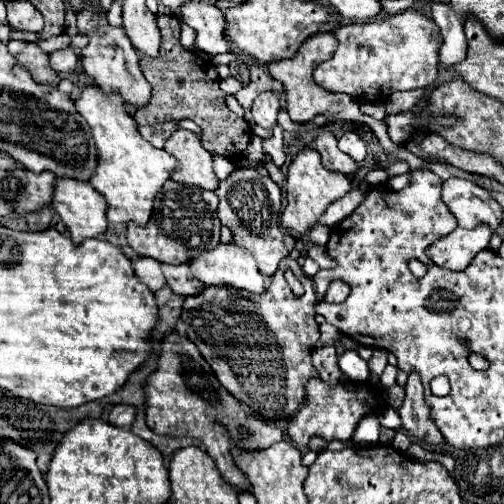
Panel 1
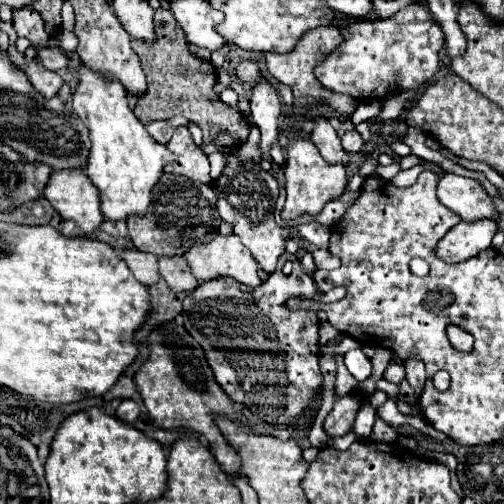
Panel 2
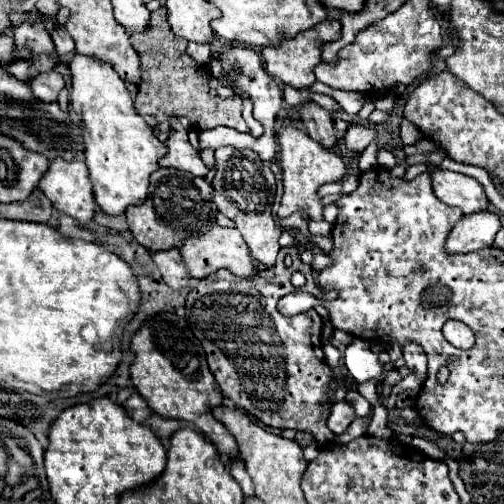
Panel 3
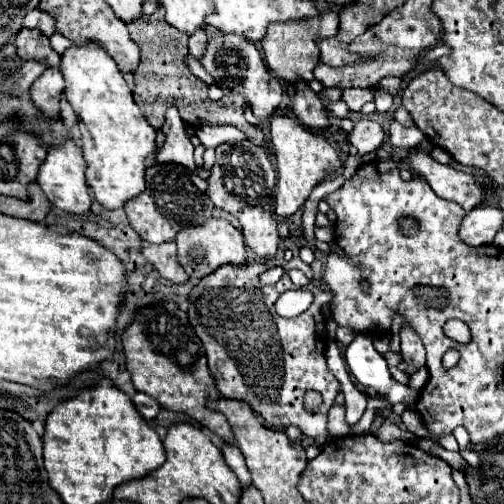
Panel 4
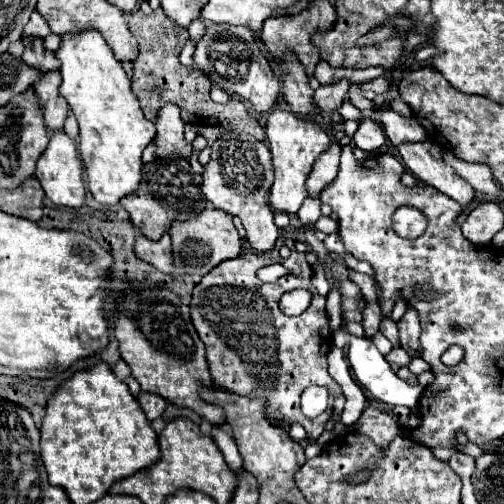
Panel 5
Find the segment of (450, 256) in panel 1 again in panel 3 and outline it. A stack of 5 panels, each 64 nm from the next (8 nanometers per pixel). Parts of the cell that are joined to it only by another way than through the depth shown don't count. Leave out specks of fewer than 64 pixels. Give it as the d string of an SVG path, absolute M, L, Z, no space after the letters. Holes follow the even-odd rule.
M476 212L456 222L444 244L446 254L468 254L492 246L500 220L494 212Z

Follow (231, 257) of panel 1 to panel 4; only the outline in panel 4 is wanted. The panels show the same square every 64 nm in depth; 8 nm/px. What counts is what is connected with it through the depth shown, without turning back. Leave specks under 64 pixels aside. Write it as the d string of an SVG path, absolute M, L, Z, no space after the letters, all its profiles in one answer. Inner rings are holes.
M212 218L204 226L192 226L180 230L180 236L176 236L176 246L178 246L178 260L188 272L188 276L204 278L224 264L232 264L238 268L246 264L246 242L242 232L236 230L230 222L220 218Z

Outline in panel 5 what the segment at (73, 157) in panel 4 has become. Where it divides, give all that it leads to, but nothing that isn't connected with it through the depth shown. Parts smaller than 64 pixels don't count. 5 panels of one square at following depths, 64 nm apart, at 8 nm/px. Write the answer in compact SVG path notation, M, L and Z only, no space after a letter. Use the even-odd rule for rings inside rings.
M62 130L54 132L46 152L40 156L38 166L36 166L36 178L42 184L46 196L56 204L64 208L82 208L84 206L84 182L82 182L82 162L76 150L76 144L72 138L68 138Z

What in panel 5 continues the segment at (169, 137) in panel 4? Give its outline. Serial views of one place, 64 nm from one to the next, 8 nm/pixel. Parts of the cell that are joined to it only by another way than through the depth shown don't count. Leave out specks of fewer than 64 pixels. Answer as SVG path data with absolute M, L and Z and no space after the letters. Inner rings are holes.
M168 104L164 110L160 110L156 118L156 156L166 158L166 156L180 156L184 160L190 160L192 156L192 144L186 142L184 138L184 122L180 118L180 108L174 104Z

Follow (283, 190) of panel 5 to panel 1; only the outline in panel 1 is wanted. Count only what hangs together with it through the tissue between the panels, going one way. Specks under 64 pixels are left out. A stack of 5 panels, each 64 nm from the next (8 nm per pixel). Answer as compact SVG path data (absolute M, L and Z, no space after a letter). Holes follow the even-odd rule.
M304 148L288 166L288 188L286 188L286 198L288 204L282 212L282 226L288 230L298 232L300 236L308 234L312 226L320 222L320 216L326 212L328 204L334 200L346 196L352 190L352 182L344 174L332 174L326 170L320 162L320 154L316 150Z

